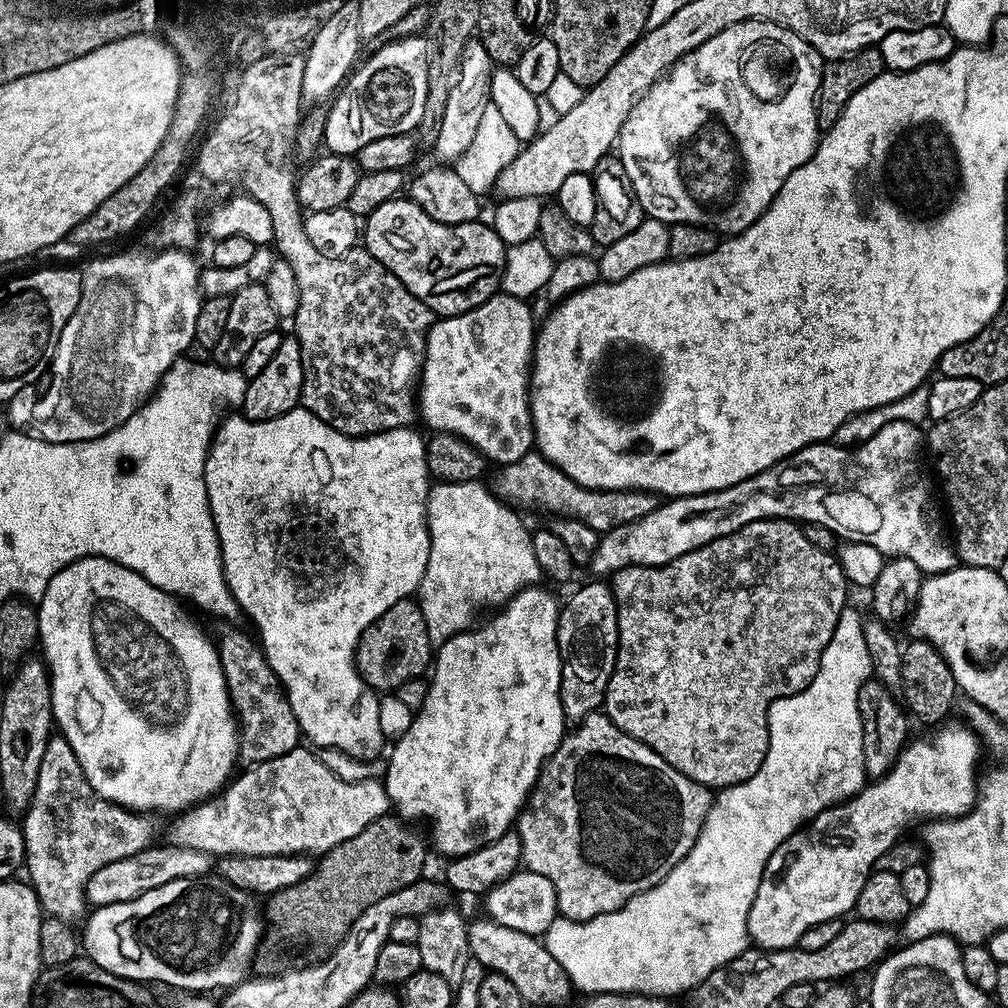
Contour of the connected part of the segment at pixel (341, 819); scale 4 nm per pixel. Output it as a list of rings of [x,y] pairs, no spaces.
[[[304,746],[251,766],[253,768],[246,769],[241,776],[239,773],[215,798],[195,805],[173,819],[176,821],[168,828],[167,843],[204,852],[213,858],[250,854],[323,854],[338,846],[338,842],[362,834],[370,822],[389,815],[390,801],[379,779],[344,781],[321,762],[315,751],[307,752]]]

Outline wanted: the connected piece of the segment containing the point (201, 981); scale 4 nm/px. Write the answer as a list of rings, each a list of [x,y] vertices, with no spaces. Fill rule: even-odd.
[[[219,875],[182,877],[148,890],[133,900],[96,908],[93,916],[87,917],[84,932],[82,928],[82,948],[88,951],[85,952],[87,959],[124,980],[157,980],[160,984],[169,984],[169,989],[186,992],[211,993],[212,988],[231,990],[244,983],[260,946],[262,908],[256,904],[259,904],[257,897],[238,890],[238,886],[221,880]]]

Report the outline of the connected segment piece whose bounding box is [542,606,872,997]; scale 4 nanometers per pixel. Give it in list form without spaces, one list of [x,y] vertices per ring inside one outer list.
[[[846,606],[842,610],[840,621],[830,638],[830,642],[822,654],[820,668],[816,671],[816,677],[801,692],[796,692],[793,696],[778,698],[772,701],[768,708],[768,749],[762,766],[746,782],[731,784],[728,788],[721,788],[715,793],[712,808],[708,812],[706,822],[702,826],[694,846],[686,854],[686,858],[682,858],[682,862],[678,862],[678,866],[674,866],[674,870],[670,870],[670,874],[666,874],[666,878],[662,882],[658,882],[650,890],[639,892],[634,898],[627,900],[618,910],[607,912],[593,920],[557,918],[544,932],[542,943],[548,947],[550,954],[554,954],[554,958],[570,978],[573,989],[580,991],[581,988],[584,994],[626,992],[642,993],[647,996],[671,997],[680,992],[685,991],[684,993],[687,993],[695,988],[697,984],[702,983],[714,970],[718,970],[726,962],[730,962],[738,954],[746,951],[750,944],[748,939],[750,906],[754,902],[754,894],[758,894],[758,882],[762,878],[764,867],[770,858],[770,854],[774,854],[774,850],[778,846],[782,846],[782,842],[786,842],[786,838],[790,838],[798,829],[803,828],[819,812],[824,812],[837,801],[848,800],[851,796],[857,796],[860,793],[862,777],[864,776],[864,759],[862,758],[862,722],[858,714],[858,690],[872,676],[870,650],[866,650],[866,638],[862,638],[863,629],[862,616],[859,616],[852,609],[852,606]]]

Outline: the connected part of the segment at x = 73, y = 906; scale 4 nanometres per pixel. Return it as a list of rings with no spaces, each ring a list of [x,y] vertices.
[[[53,734],[48,740],[46,752],[42,757],[41,770],[38,772],[37,786],[34,787],[33,798],[28,809],[22,816],[22,831],[24,833],[24,859],[26,861],[27,879],[32,888],[36,891],[37,898],[40,899],[41,909],[47,915],[58,918],[65,922],[76,922],[80,915],[85,915],[86,897],[84,887],[86,882],[102,866],[112,863],[118,859],[138,854],[153,843],[152,835],[156,828],[152,825],[153,817],[148,814],[141,814],[129,810],[124,818],[128,820],[126,824],[116,824],[116,820],[122,820],[122,814],[116,818],[114,814],[114,836],[112,830],[104,830],[104,799],[86,782],[86,774],[82,774],[82,766],[78,766],[78,758],[74,750],[70,750],[70,742],[66,742],[64,737]]]

